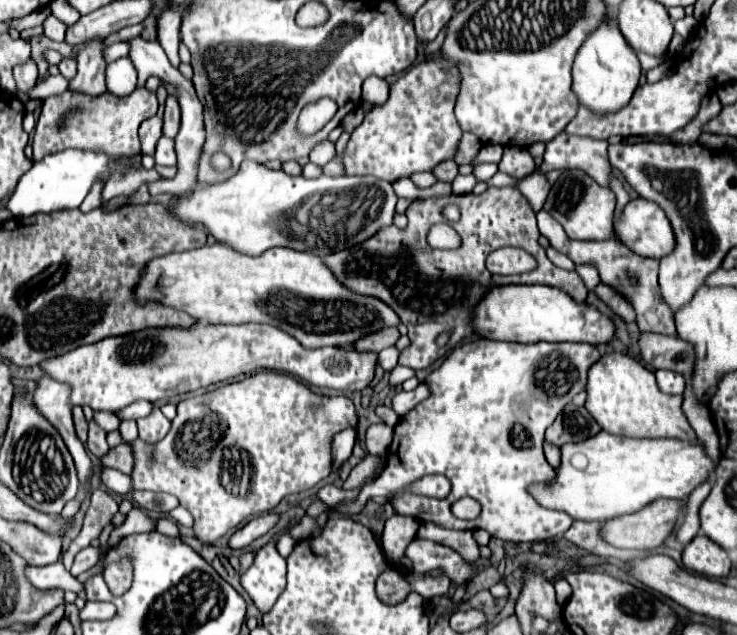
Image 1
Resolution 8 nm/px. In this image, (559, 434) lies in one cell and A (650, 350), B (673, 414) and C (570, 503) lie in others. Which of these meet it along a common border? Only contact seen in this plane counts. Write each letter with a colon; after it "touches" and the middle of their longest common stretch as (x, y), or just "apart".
A: apart
B: touches (593, 417)
C: touches (582, 440)

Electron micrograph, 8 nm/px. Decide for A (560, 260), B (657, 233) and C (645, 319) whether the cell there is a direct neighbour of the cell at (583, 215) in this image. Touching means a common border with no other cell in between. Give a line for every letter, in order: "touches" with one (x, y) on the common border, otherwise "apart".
A: apart
B: touches (612, 227)
C: touches (568, 235)

